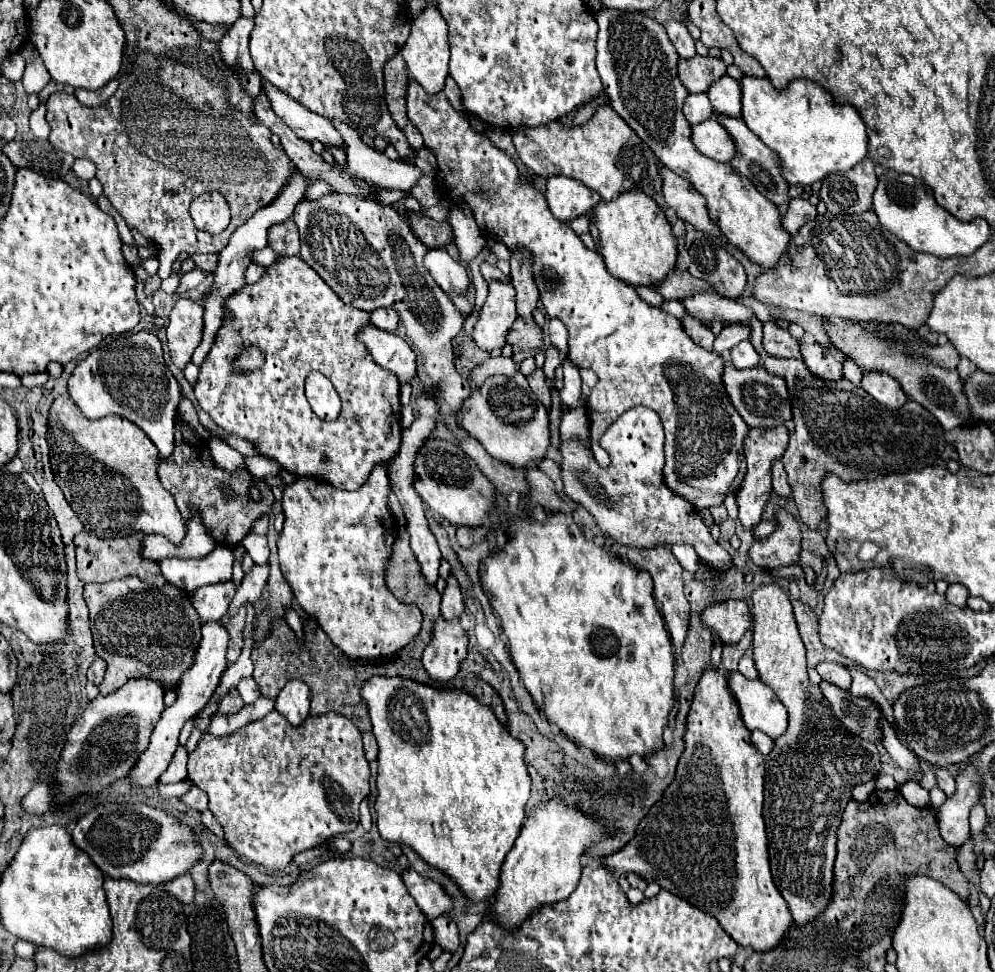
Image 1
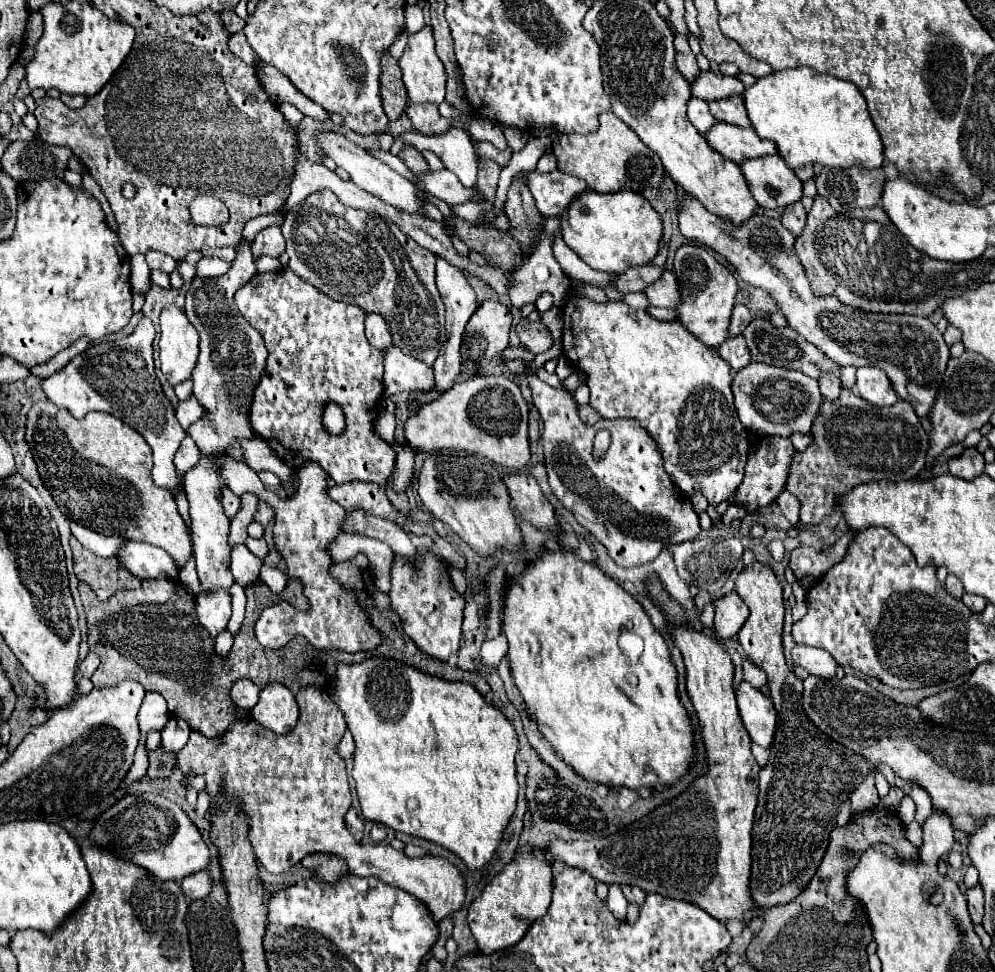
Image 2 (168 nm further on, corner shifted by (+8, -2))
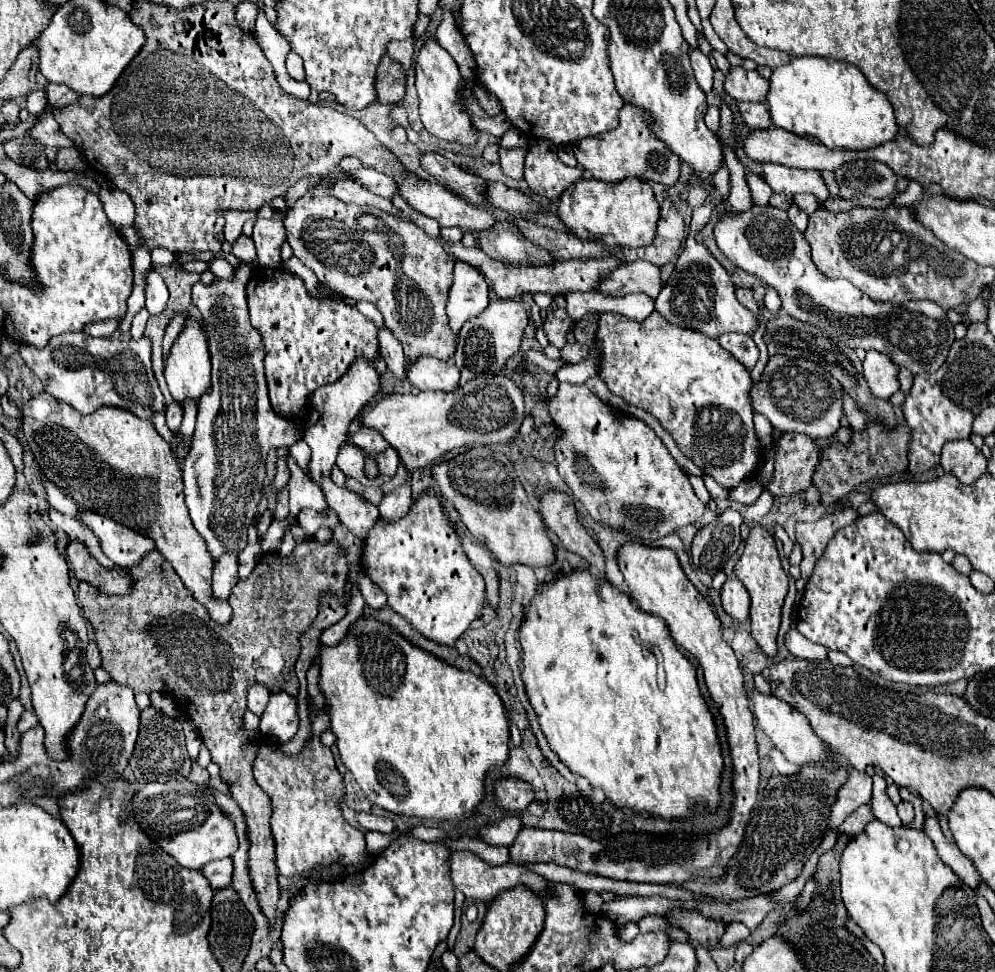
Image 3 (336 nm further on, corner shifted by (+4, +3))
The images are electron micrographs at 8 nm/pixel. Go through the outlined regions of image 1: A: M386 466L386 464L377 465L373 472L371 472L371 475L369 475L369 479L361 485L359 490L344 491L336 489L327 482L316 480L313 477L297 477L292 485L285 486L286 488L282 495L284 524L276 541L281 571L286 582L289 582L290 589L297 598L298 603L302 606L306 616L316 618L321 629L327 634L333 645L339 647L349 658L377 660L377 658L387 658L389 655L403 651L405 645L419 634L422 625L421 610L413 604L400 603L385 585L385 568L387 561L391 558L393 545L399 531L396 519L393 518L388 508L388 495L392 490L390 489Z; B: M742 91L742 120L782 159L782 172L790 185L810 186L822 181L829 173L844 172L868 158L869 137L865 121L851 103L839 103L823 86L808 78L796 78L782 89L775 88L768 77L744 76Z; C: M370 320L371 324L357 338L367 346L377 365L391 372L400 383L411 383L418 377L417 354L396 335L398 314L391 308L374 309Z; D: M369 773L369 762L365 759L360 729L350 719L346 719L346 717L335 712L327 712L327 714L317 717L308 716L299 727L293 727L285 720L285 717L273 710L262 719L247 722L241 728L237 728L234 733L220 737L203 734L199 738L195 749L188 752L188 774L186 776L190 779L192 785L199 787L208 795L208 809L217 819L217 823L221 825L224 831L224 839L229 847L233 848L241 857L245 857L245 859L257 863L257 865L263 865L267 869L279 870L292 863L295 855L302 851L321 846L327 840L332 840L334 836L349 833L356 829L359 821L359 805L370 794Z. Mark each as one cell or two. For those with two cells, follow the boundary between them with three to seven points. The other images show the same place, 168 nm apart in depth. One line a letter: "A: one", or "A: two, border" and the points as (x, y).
A: one
B: one
C: two, border (371, 324), (382, 330), (395, 332)
D: one

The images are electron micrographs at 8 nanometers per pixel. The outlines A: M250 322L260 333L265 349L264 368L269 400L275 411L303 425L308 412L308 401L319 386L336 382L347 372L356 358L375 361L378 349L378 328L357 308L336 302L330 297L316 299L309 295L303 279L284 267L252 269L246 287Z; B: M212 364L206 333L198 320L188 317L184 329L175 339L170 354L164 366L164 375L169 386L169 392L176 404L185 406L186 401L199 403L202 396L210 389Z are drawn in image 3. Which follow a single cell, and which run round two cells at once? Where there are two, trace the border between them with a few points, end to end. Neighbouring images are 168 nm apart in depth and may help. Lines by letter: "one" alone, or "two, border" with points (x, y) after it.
A: one
B: one

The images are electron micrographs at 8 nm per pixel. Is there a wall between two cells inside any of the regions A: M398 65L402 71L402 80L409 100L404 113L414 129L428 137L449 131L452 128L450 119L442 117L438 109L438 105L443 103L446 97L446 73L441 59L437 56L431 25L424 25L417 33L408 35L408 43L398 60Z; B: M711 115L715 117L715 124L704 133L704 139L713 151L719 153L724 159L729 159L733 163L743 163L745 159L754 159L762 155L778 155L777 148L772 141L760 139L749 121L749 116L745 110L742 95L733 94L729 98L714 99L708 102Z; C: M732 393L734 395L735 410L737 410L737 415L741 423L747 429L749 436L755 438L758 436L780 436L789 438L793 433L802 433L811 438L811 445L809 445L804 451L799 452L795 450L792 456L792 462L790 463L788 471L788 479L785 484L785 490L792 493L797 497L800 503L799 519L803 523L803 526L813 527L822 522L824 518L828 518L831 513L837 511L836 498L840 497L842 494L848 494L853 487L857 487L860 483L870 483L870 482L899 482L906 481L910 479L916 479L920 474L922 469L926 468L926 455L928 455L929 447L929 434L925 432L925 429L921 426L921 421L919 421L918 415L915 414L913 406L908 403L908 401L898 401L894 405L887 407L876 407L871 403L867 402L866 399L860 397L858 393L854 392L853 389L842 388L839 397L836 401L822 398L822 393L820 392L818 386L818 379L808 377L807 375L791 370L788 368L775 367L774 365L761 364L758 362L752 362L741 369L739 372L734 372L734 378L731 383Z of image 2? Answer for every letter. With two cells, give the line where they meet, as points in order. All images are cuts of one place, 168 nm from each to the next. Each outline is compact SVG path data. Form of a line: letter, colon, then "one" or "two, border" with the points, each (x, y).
A: two, border (409, 101), (415, 103), (432, 102), (437, 106)
B: two, border (716, 121), (720, 120), (743, 127), (752, 126)
C: two, border (822, 398), (811, 421), (810, 434)

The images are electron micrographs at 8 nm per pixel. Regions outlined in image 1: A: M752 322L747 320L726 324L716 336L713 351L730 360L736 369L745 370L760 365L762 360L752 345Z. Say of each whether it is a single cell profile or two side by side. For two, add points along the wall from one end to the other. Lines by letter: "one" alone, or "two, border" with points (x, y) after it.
A: two, border (749, 340), (746, 339), (735, 344), (729, 350), (726, 357)

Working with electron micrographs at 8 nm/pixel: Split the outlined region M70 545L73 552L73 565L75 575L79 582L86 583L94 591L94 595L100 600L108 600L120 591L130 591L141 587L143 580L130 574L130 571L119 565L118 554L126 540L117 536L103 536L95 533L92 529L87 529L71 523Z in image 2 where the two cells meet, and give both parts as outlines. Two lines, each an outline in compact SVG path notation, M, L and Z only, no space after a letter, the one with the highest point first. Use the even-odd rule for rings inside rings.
M78 523L70 524L71 534L85 549L95 553L102 558L116 557L123 544L126 540L123 540L117 536L103 536L101 534L95 533L92 529L87 529L78 525Z
M75 537L70 538L75 575L86 583L100 600L108 600L120 591L141 587L143 580L119 565L118 558L102 558L85 549Z

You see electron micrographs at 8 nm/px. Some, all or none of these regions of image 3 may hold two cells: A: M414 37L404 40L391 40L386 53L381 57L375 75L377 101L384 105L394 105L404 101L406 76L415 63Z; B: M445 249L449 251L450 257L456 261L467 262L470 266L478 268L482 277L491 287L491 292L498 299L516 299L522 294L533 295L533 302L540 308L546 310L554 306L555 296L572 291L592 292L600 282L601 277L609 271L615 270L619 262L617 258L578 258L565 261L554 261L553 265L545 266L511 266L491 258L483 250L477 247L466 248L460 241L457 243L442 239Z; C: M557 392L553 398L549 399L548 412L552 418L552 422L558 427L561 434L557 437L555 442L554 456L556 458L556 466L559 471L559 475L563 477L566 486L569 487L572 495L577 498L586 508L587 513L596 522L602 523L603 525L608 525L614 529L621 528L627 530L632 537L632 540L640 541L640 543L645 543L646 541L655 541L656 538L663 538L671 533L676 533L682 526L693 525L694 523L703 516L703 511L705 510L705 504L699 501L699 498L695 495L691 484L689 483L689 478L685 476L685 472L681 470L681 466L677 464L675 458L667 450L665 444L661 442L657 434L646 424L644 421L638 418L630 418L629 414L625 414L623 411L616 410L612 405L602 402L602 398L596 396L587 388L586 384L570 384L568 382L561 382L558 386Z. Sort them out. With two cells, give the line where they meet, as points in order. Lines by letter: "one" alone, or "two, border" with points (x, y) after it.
A: two, border (385, 53), (401, 66), (406, 75)
B: two, border (562, 294), (560, 292), (556, 294), (536, 292), (533, 295)
C: one

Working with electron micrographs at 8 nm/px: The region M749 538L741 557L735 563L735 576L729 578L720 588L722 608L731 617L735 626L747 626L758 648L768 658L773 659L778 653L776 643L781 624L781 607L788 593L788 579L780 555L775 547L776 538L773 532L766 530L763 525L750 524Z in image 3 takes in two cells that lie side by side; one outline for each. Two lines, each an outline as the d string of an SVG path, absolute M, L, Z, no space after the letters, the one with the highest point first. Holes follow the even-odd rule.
M750 524L749 538L745 541L745 547L741 557L735 563L735 576L745 586L750 597L750 621L748 628L752 638L757 642L758 648L768 658L773 659L778 653L776 643L778 630L781 624L781 607L788 593L788 579L780 555L775 547L776 538L773 532L766 530L763 525Z
M733 576L723 583L720 592L722 608L735 626L747 626L750 621L750 597L742 582Z

